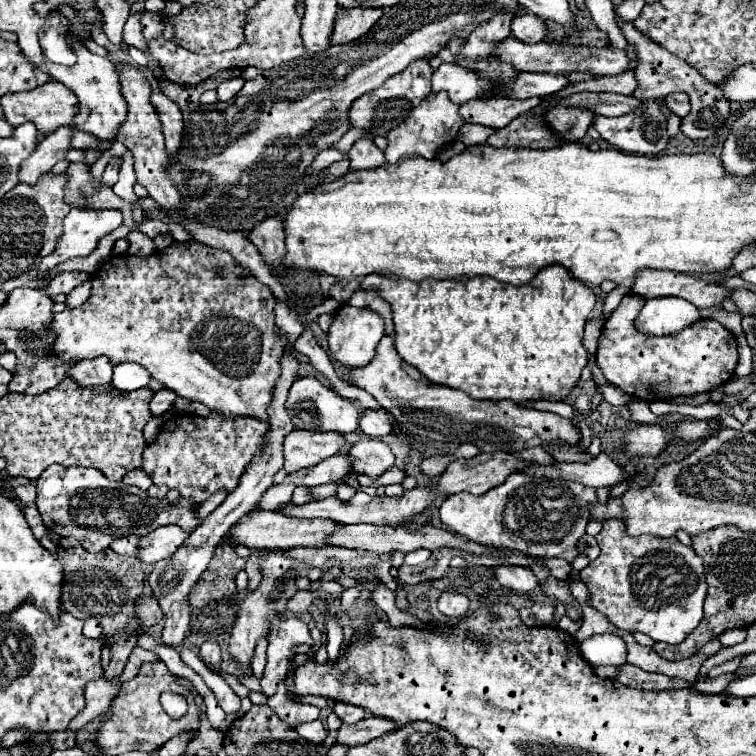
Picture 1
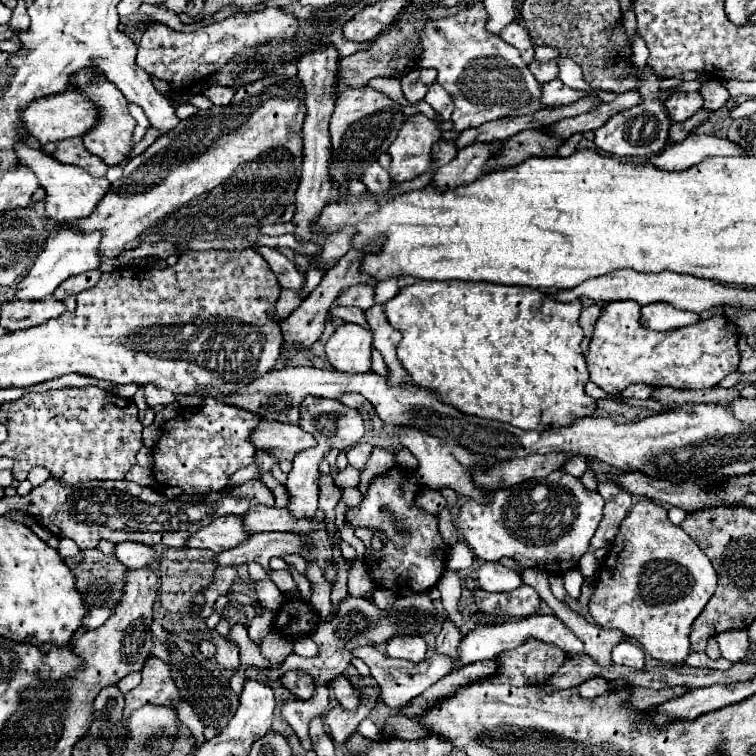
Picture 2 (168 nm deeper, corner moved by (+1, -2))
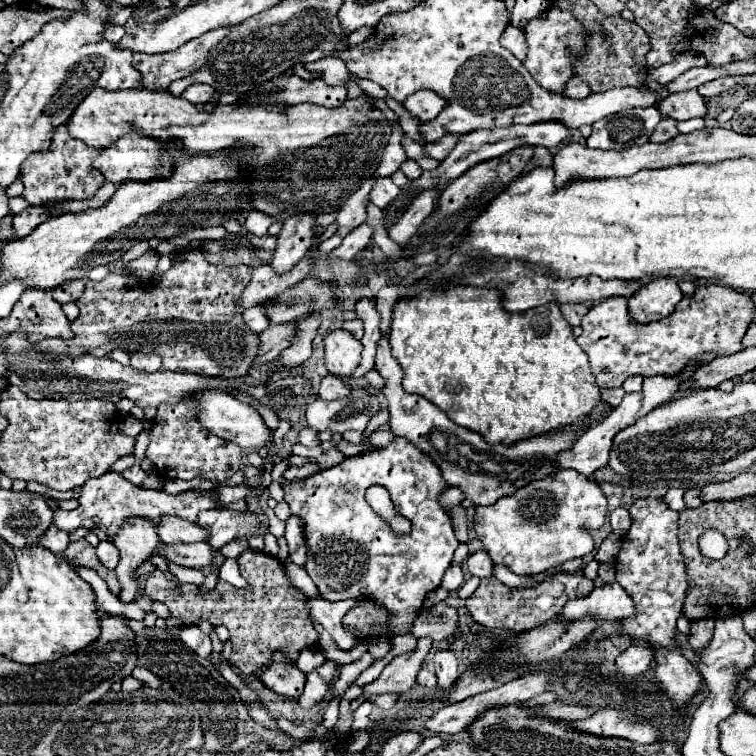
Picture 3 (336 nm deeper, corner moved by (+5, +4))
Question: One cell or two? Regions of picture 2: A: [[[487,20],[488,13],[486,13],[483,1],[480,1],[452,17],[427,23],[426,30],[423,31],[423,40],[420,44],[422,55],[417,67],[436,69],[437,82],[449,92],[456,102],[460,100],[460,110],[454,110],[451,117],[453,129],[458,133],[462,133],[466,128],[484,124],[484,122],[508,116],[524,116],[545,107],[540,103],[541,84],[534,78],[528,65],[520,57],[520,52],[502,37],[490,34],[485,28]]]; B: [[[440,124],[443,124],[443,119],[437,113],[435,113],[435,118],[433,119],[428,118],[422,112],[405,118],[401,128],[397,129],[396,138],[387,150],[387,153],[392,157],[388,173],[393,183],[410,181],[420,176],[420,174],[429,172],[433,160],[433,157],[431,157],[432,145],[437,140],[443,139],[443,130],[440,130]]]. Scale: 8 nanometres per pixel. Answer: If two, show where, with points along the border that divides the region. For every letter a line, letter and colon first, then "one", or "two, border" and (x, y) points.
A: one
B: one

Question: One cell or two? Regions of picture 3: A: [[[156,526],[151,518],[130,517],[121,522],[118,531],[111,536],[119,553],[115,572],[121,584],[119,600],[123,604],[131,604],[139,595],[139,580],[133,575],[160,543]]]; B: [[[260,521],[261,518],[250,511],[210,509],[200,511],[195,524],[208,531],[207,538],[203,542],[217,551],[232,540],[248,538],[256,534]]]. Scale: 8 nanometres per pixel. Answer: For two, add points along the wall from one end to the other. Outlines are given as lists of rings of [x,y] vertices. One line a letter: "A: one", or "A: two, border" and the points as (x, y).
A: one
B: one

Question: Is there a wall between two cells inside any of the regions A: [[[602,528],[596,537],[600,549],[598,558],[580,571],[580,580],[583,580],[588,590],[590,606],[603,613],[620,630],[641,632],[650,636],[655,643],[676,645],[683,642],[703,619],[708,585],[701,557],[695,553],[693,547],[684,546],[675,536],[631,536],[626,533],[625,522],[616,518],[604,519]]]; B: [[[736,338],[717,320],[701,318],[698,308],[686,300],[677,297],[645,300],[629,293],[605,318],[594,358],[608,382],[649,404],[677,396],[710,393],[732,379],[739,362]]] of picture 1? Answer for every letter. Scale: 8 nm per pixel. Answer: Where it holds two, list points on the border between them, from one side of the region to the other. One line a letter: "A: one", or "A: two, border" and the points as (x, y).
A: one
B: two, border (646, 300), (634, 320), (634, 325), (644, 333), (653, 335), (672, 334), (701, 318)

